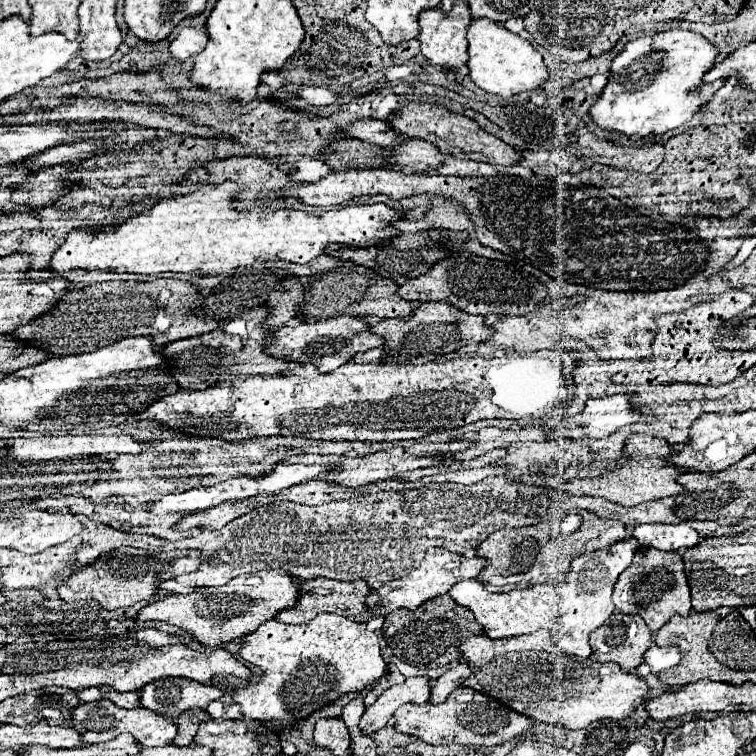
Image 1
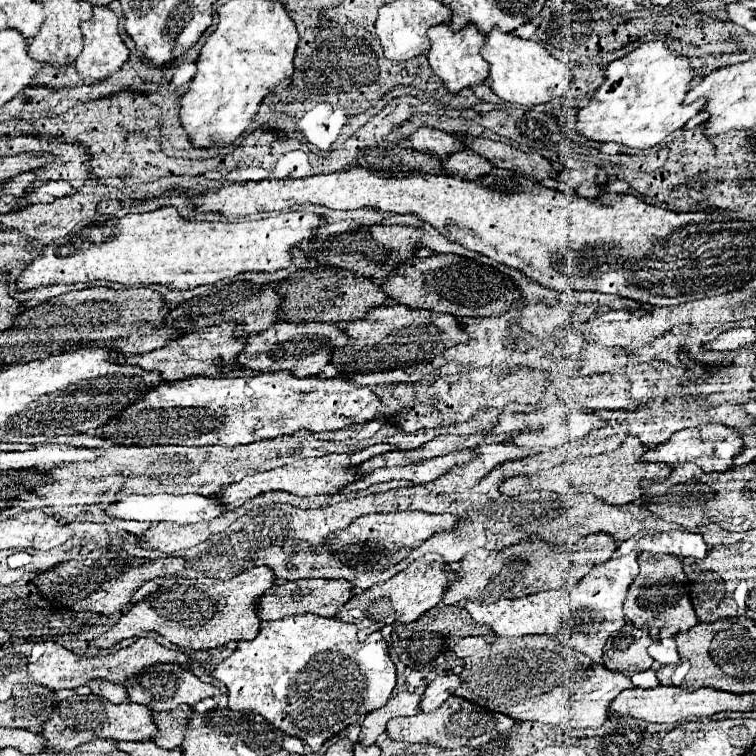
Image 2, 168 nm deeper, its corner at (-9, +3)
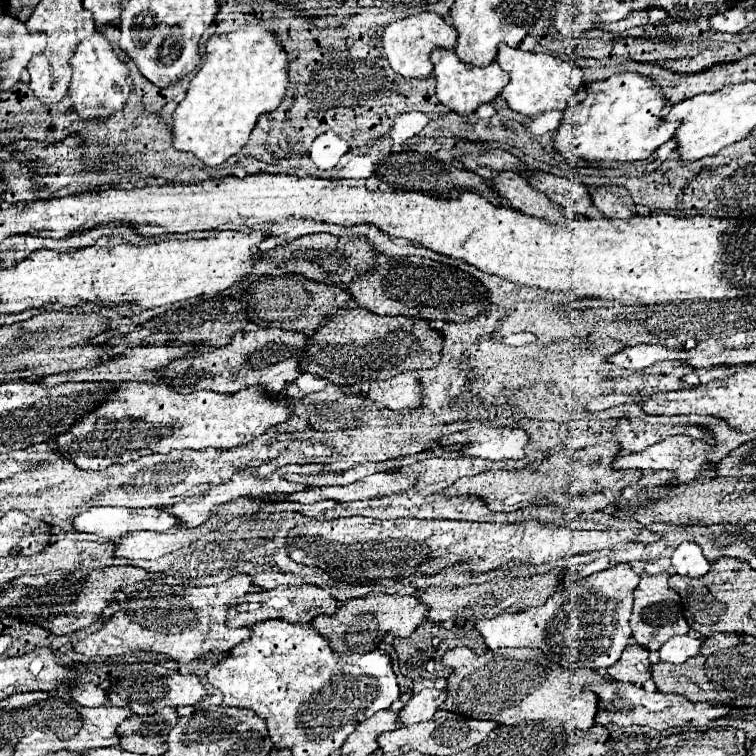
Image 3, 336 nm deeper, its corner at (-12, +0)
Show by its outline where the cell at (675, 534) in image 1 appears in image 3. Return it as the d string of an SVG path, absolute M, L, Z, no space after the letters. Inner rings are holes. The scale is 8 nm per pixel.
M682 542L672 554L672 566L676 574L690 574L696 578L708 572L710 562L704 558L702 548L696 542Z

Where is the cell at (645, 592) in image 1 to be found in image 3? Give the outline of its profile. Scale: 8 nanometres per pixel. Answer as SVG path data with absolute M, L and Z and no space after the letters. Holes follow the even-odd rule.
M668 572L642 574L640 584L634 590L634 608L632 608L632 616L630 616L632 636L640 646L646 646L650 652L658 650L668 638L688 634L688 630L690 630L690 626L684 618L680 596L676 590L672 590L668 586L668 580L670 580Z

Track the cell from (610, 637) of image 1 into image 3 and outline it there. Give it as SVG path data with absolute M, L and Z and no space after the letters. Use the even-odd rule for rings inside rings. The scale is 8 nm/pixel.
M630 644L624 648L620 660L608 668L610 678L618 682L630 682L642 686L652 676L652 664L648 660L650 650L638 644Z

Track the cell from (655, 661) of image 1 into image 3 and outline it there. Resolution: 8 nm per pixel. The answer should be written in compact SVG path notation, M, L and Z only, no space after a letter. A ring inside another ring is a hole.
M674 636L658 652L660 652L660 660L672 662L672 664L682 664L688 658L696 656L698 650L700 650L700 640L698 638Z

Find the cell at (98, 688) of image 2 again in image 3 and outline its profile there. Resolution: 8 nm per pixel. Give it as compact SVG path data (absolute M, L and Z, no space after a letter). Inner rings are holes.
M78 682L74 686L70 686L72 698L82 704L82 706L104 706L108 704L108 690L100 688L98 684L92 682Z

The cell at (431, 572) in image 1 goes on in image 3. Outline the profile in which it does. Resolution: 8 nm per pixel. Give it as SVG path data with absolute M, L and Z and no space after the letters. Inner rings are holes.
M414 582L404 584L404 588L396 594L376 594L362 596L342 602L336 614L314 618L312 626L330 640L330 646L336 652L370 652L378 648L386 634L392 636L410 636L420 622L426 620L428 606L424 606L418 598L418 590Z

